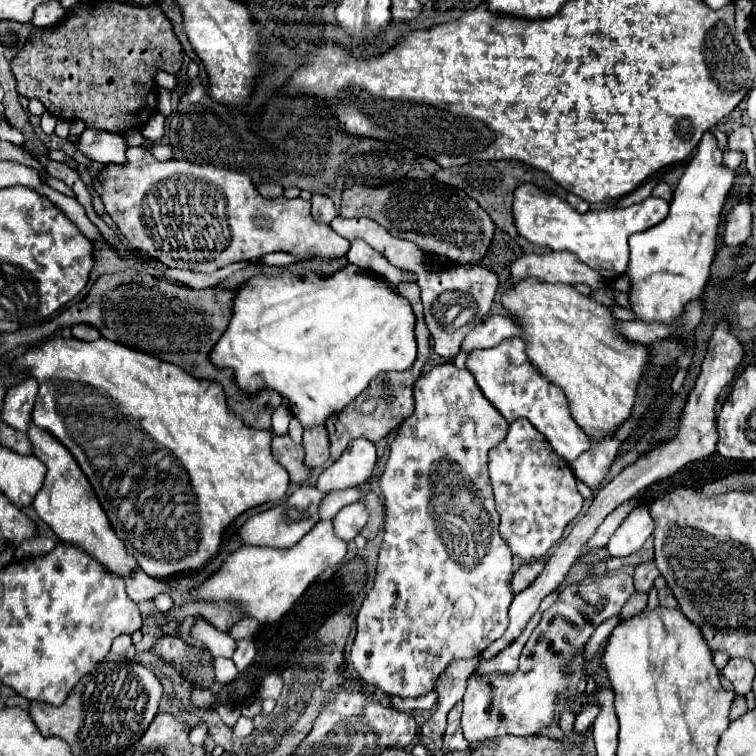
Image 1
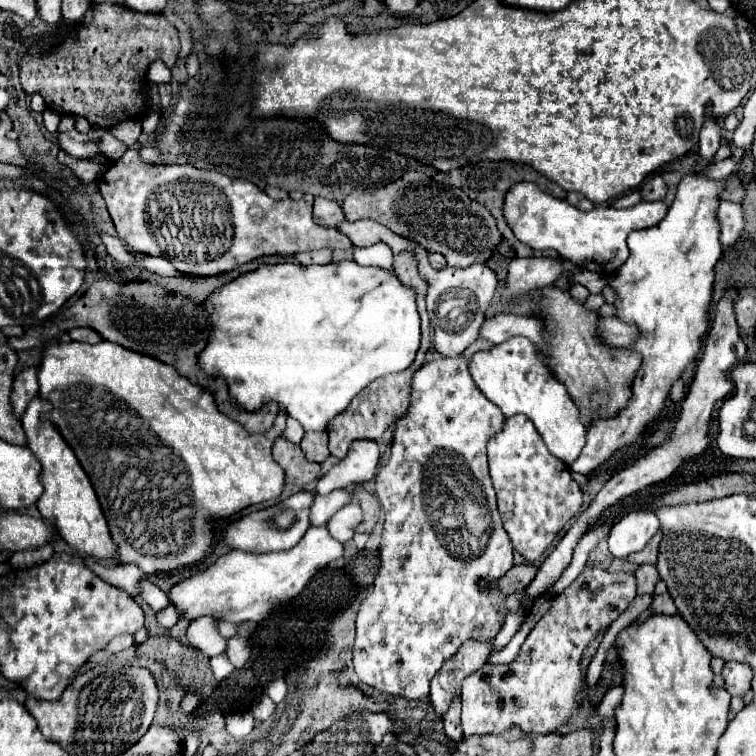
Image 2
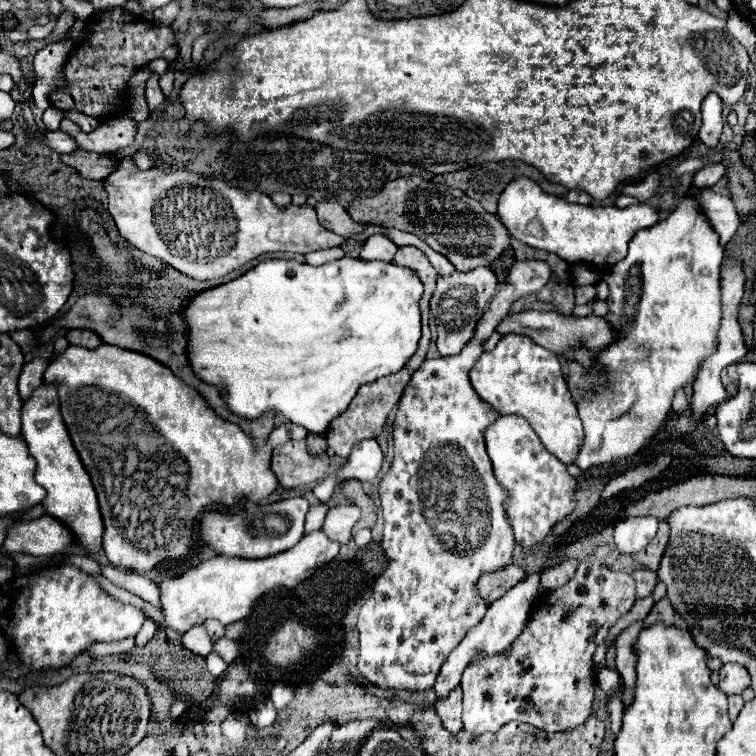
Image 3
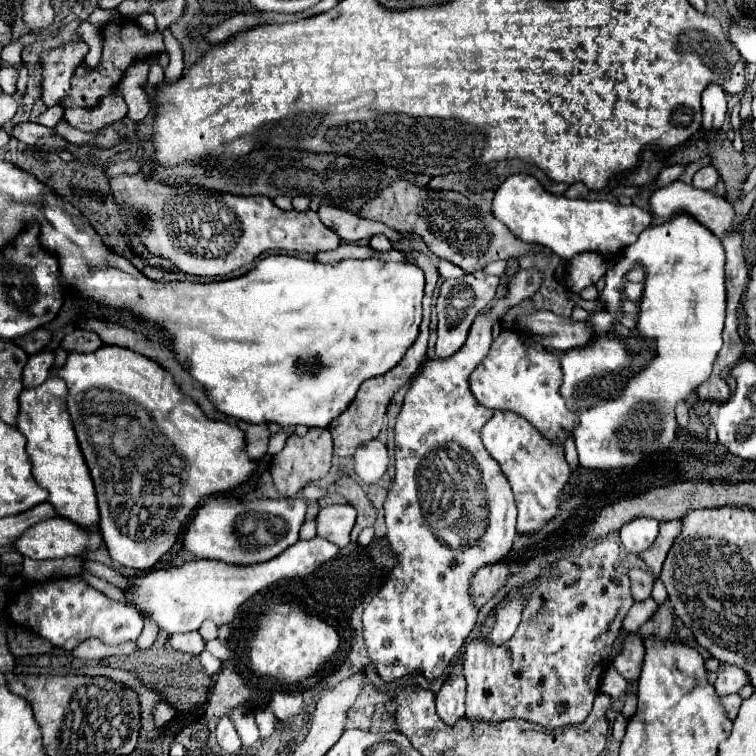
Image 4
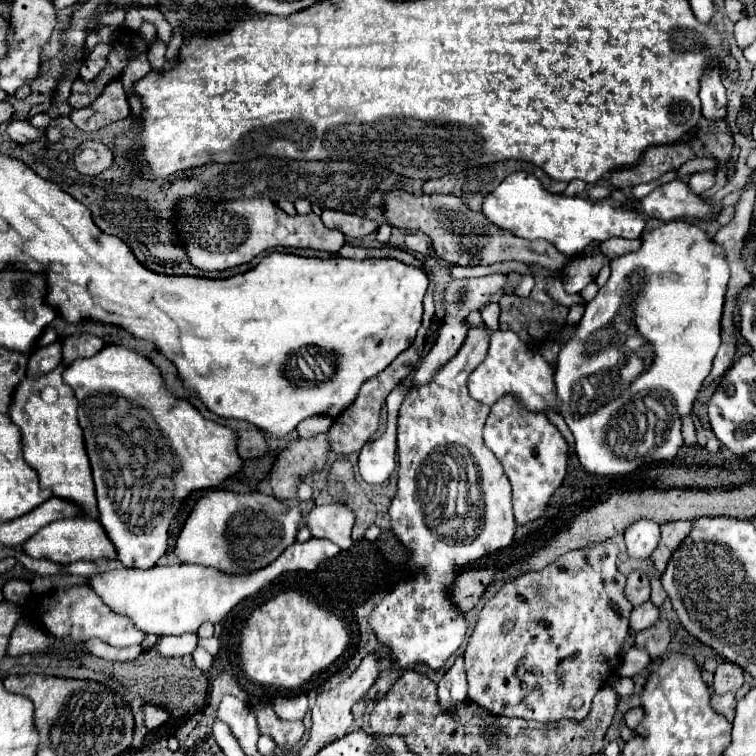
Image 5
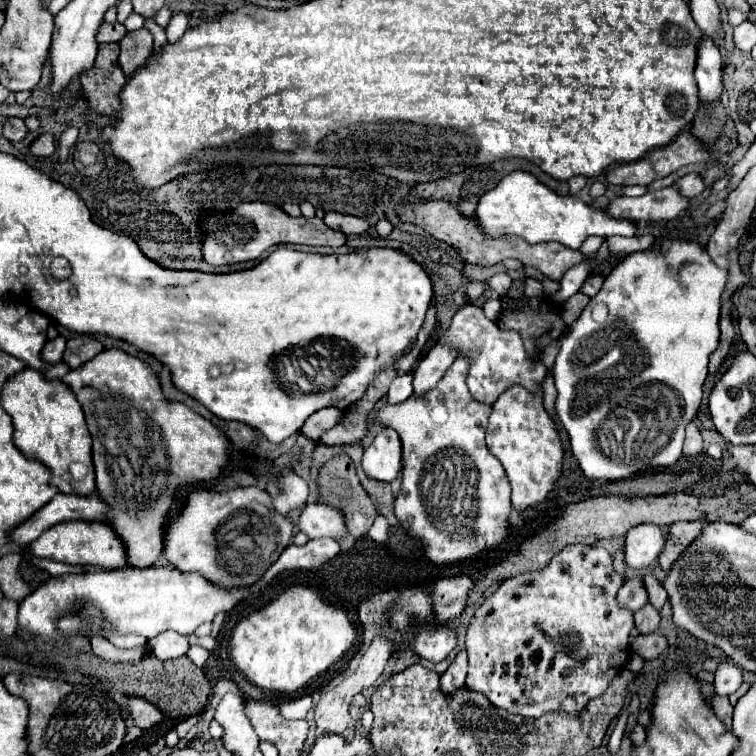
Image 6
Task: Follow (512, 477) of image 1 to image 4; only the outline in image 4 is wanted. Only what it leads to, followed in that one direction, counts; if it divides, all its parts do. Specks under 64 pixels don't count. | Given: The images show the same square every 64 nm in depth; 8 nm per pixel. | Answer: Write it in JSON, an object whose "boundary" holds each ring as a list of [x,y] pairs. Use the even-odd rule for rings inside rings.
{"boundary":[[[494,410],[494,416],[482,428],[482,442],[492,458],[498,460],[504,476],[512,486],[518,508],[516,530],[522,534],[530,534],[542,528],[544,522],[558,512],[560,492],[570,478],[570,466],[564,456],[564,446],[548,440],[538,428],[524,420],[524,416],[508,410]]]}

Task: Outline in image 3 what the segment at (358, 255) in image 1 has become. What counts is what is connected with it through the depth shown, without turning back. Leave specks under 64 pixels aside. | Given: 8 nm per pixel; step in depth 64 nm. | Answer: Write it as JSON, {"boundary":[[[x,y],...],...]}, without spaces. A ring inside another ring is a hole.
{"boundary":[[[376,234],[376,236],[370,236],[364,244],[364,248],[360,250],[360,258],[362,260],[382,260],[382,262],[388,262],[394,258],[396,254],[396,246],[382,234]]]}

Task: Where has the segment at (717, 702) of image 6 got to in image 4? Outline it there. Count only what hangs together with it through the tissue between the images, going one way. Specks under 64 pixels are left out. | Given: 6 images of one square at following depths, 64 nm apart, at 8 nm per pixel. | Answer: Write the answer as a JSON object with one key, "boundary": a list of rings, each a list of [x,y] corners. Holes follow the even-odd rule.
{"boundary":[[[728,694],[728,696],[722,696],[722,698],[720,698],[720,702],[722,702],[722,706],[726,708],[728,718],[730,718],[730,720],[734,720],[734,718],[736,718],[736,714],[738,714],[738,708],[740,708],[742,698],[740,698],[738,694]]]}

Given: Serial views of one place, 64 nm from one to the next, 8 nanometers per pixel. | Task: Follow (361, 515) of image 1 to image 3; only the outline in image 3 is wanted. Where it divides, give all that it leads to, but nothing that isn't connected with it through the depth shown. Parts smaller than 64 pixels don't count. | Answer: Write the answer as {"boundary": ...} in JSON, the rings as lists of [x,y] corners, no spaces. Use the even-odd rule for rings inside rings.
{"boundary":[[[346,504],[346,506],[334,506],[326,512],[326,520],[322,524],[324,534],[338,542],[338,544],[346,544],[352,538],[352,526],[358,522],[360,518],[360,510],[354,504]]]}

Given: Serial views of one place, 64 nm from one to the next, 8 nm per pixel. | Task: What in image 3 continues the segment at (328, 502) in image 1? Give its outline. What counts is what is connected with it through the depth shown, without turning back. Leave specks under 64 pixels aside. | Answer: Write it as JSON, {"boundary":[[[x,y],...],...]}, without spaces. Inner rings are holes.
{"boundary":[[[316,504],[316,506],[310,508],[310,512],[306,516],[306,526],[304,526],[306,534],[310,534],[314,530],[320,530],[320,526],[324,522],[324,516],[326,516],[326,510],[328,510],[326,504]]]}

